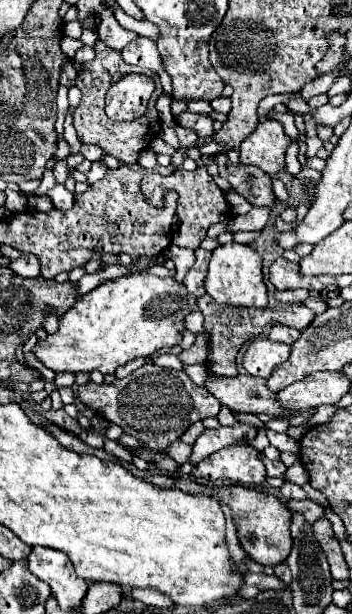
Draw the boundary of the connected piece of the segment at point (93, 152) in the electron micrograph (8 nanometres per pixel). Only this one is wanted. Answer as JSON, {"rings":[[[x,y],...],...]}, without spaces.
{"rings":[[[85,144],[85,146],[81,148],[81,154],[83,154],[87,160],[99,160],[99,158],[103,158],[107,152],[105,152],[101,146],[95,146],[95,144]]]}

